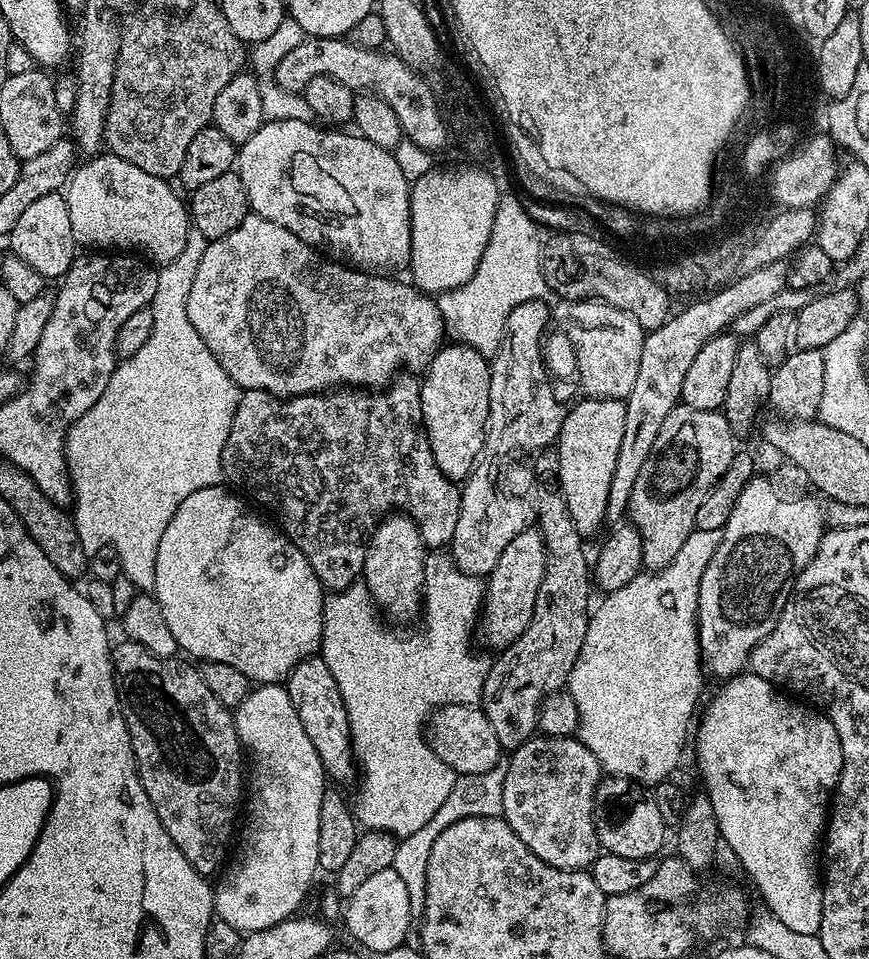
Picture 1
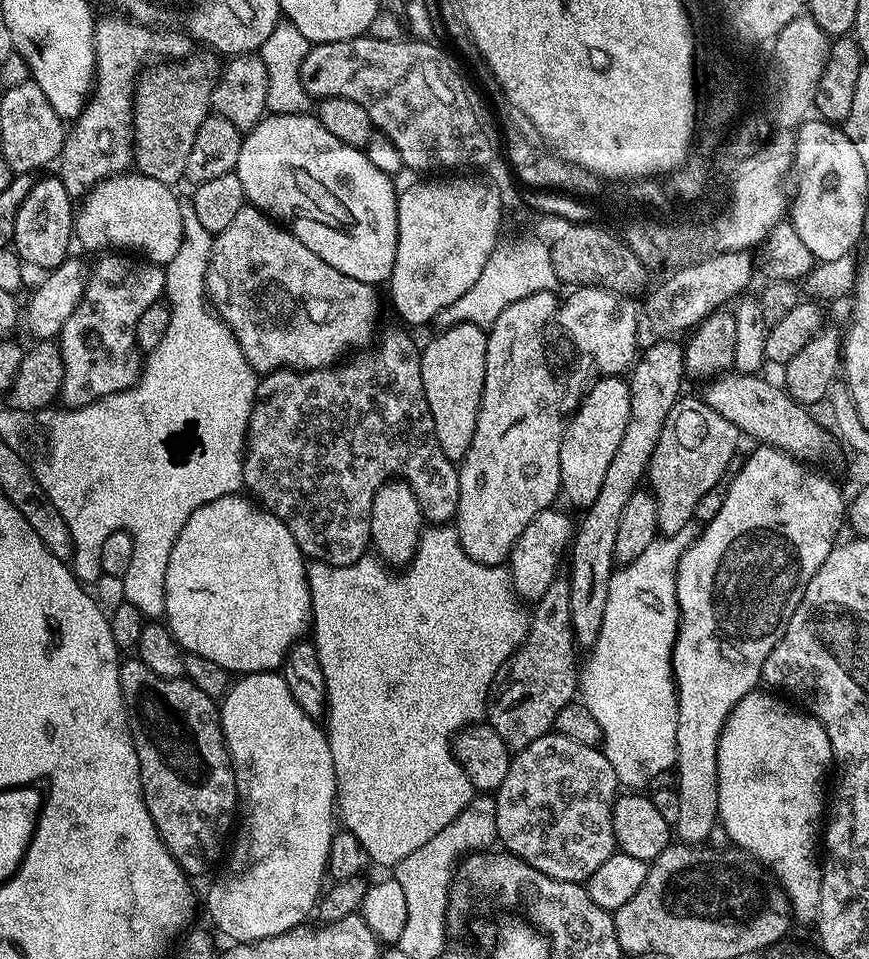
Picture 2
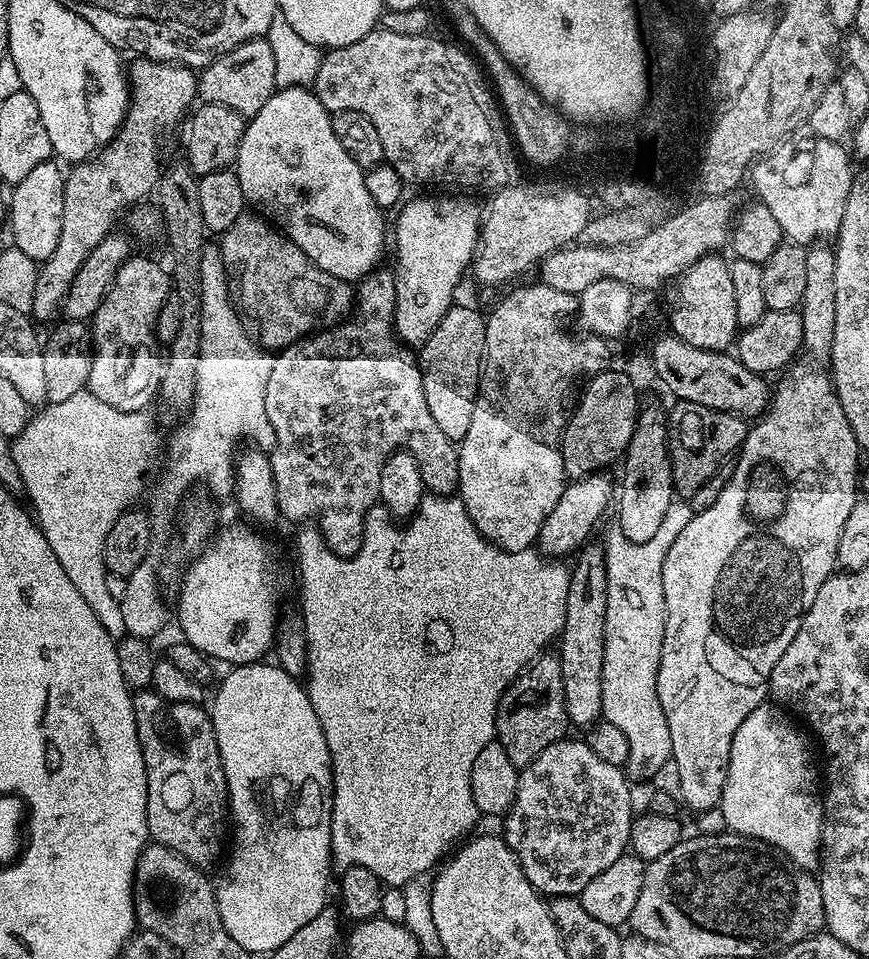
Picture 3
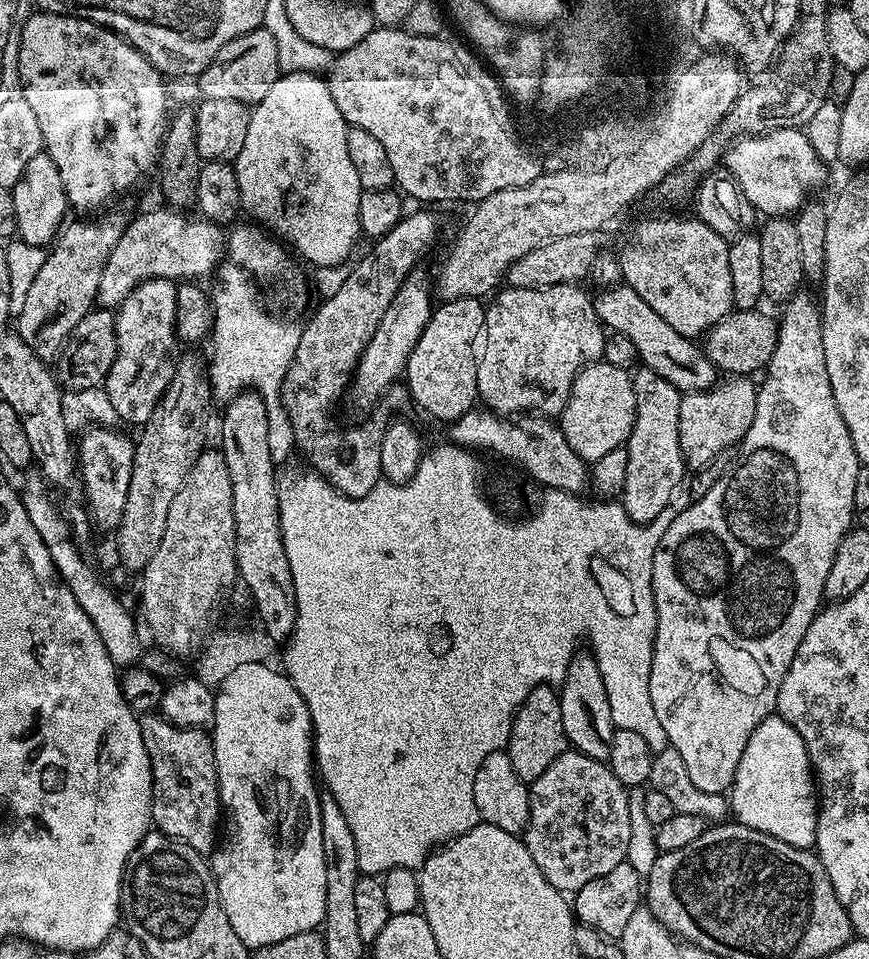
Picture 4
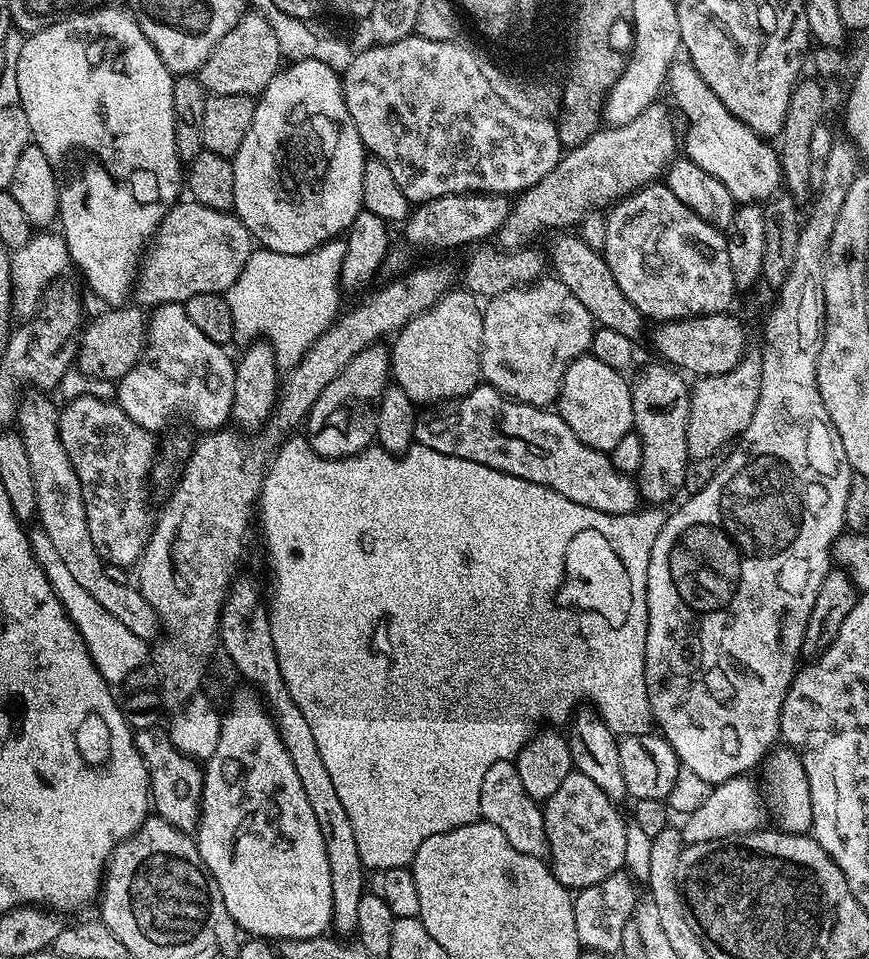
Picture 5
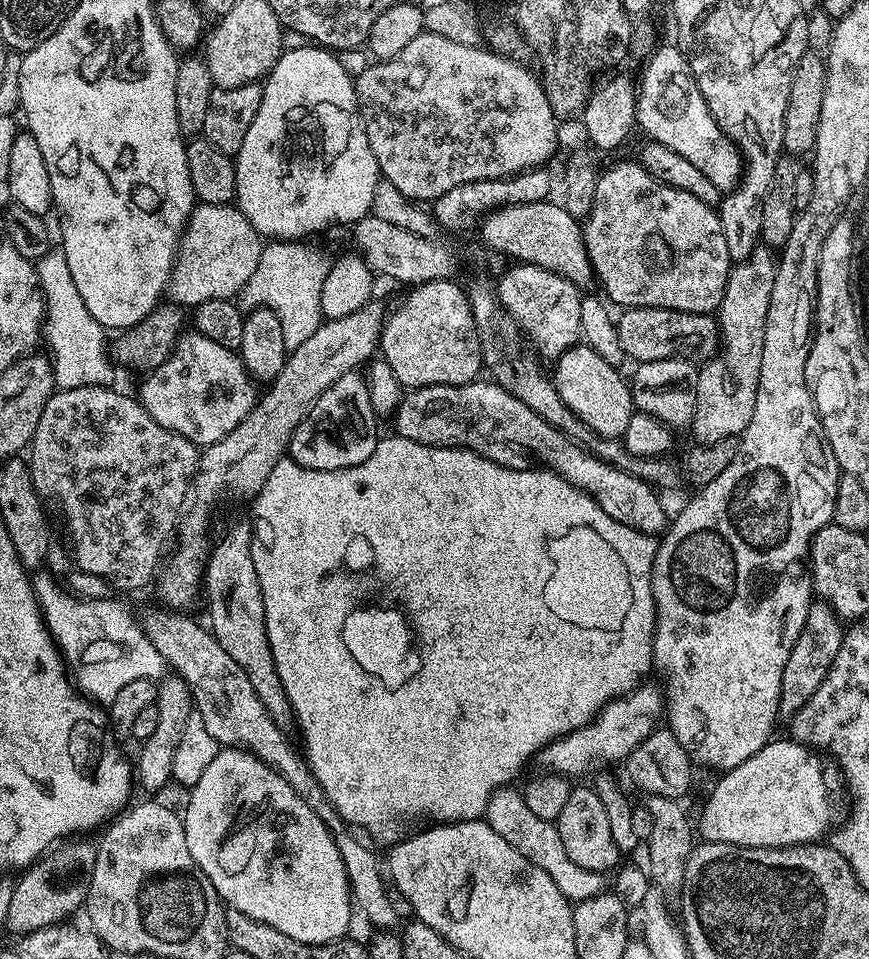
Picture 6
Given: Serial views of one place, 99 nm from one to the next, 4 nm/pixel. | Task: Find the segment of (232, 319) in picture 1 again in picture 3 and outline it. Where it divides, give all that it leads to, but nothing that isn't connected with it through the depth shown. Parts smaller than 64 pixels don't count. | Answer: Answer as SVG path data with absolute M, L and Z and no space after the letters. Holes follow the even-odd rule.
M259 215L240 216L238 222L234 222L234 226L227 228L219 237L218 247L222 254L224 273L228 275L232 302L241 317L254 329L255 339L265 350L293 347L297 340L340 323L352 311L353 285L349 281L334 278L334 274L326 274L326 270L314 266L314 262L310 262L310 258L306 258L306 254L302 254L302 250L294 246L289 236L284 235Z

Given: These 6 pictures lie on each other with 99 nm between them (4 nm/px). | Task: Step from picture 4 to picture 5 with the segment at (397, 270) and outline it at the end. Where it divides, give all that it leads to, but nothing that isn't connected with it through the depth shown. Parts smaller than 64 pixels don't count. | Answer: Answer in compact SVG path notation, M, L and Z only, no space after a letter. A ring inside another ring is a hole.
M494 192L446 194L442 198L415 205L411 209L410 219L403 225L404 236L420 248L460 248L463 244L472 246L487 241L484 240L487 236L493 237L499 233L512 205L513 201L507 195Z

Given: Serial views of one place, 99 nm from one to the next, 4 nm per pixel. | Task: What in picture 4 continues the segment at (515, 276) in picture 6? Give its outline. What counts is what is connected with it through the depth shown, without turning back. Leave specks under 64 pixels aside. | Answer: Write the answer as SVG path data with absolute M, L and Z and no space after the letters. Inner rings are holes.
M579 283L559 284L549 288L505 287L491 297L491 300L493 299L492 305L489 303L484 309L484 331L482 333L482 343L478 348L478 359L476 362L476 391L485 409L497 414L516 414L512 412L520 412L519 414L536 413L544 418L559 417L561 410L564 409L566 402L570 398L570 390L572 389L574 378L580 373L581 368L586 364L599 361L604 354L605 325L601 324L598 318L593 297L591 295L587 296L580 287Z

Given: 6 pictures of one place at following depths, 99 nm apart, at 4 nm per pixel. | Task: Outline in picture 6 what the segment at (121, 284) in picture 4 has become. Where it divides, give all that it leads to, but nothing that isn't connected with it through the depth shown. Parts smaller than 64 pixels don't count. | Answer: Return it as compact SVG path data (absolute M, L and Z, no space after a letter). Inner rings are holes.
M201 204L192 209L192 216L180 234L180 246L176 249L176 265L172 267L172 279L168 281L166 296L171 303L185 309L195 309L202 302L210 302L214 298L231 300L239 297L244 291L246 282L250 282L250 274L258 270L262 237L254 230L252 223L232 204Z

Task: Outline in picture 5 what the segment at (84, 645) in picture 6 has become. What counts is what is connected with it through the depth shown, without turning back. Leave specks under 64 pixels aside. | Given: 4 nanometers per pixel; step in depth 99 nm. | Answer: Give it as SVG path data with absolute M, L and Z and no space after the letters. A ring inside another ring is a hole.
M39 526L33 528L34 530L31 529L28 532L28 540L32 543L32 553L36 555L38 566L42 566L58 602L62 602L66 614L72 619L78 634L86 642L90 658L96 663L97 670L109 685L123 685L126 674L130 674L134 666L145 663L145 641L130 634L130 630L126 630L126 626L122 626L122 622L118 622L114 614L108 613L103 606L98 606L98 602L94 602L94 598L90 598L90 594L86 594L86 590L78 586L78 581L70 575L70 569L64 565L62 557L58 555L55 546L50 543L46 530Z

